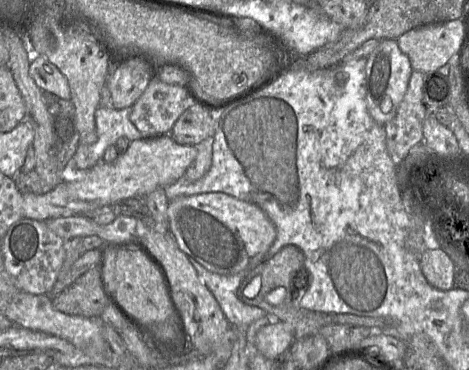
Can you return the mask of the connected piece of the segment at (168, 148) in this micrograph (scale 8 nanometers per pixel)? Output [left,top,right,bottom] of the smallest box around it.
[62,135,196,205]

